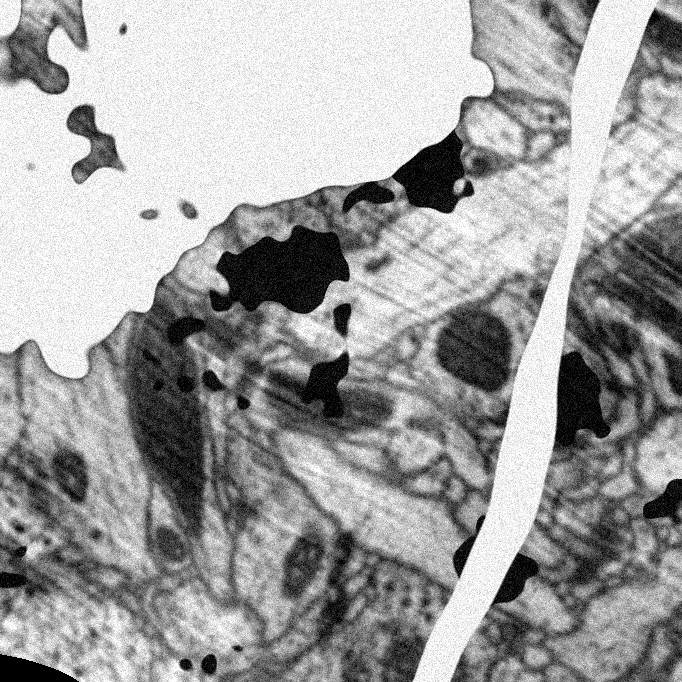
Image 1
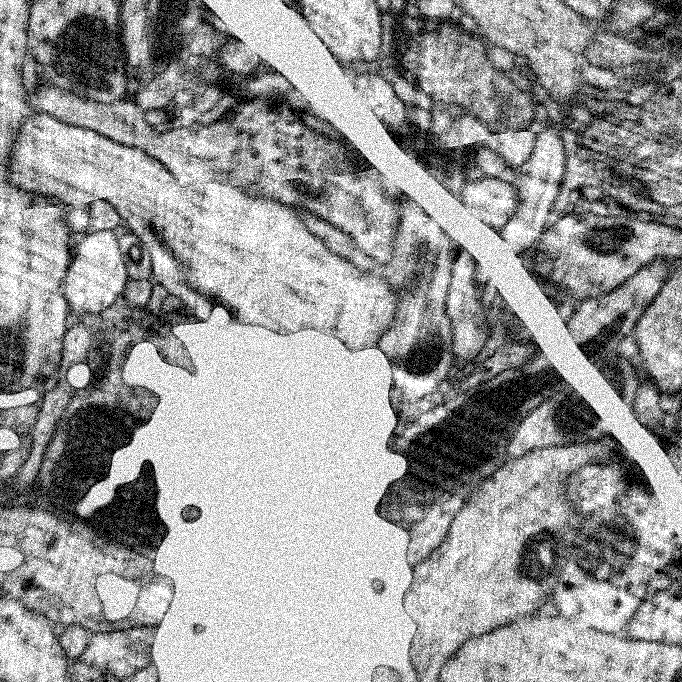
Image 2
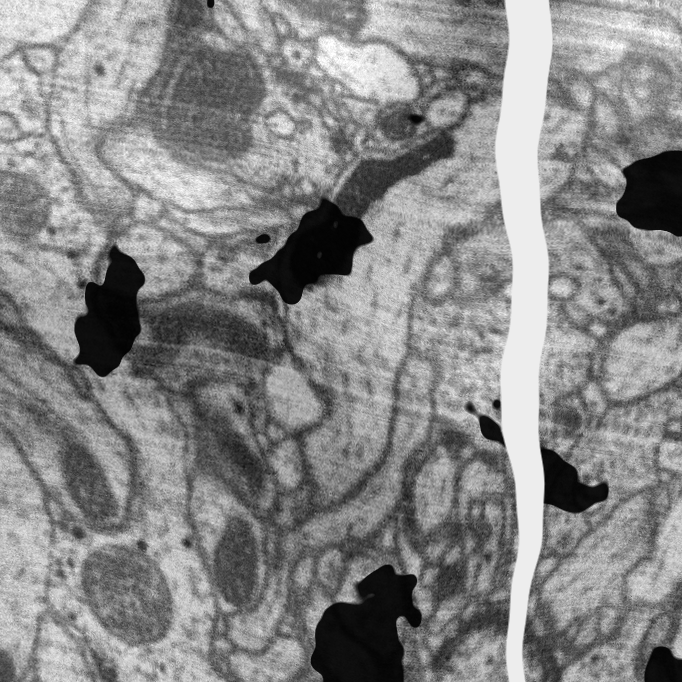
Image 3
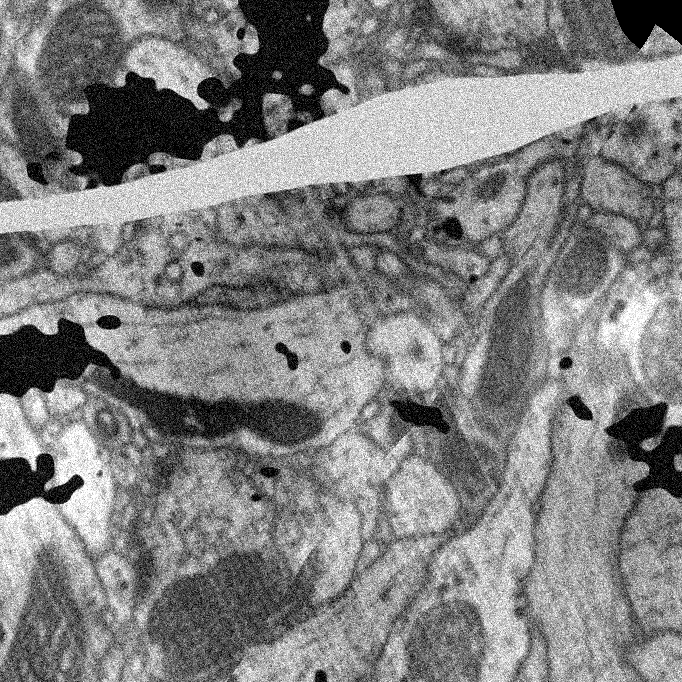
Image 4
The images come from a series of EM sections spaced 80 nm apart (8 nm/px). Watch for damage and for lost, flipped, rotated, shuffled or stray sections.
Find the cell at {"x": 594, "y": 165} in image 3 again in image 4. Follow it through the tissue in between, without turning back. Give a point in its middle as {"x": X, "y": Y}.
{"x": 64, "y": 254}

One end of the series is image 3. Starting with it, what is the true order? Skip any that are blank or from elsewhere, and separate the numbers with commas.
3, 4, 2, 1

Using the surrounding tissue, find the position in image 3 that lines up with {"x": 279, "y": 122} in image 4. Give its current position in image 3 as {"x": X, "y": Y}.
{"x": 554, "y": 417}

